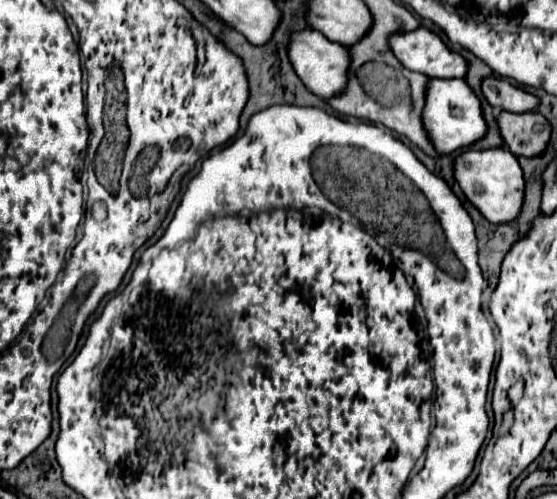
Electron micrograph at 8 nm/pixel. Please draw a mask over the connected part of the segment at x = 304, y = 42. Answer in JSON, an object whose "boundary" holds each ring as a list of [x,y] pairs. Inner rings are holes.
{"boundary":[[[304,30],[292,36],[290,42],[290,62],[304,82],[304,86],[320,98],[334,98],[346,90],[348,84],[348,66],[350,66],[350,50],[338,42],[330,42],[318,30]]]}

